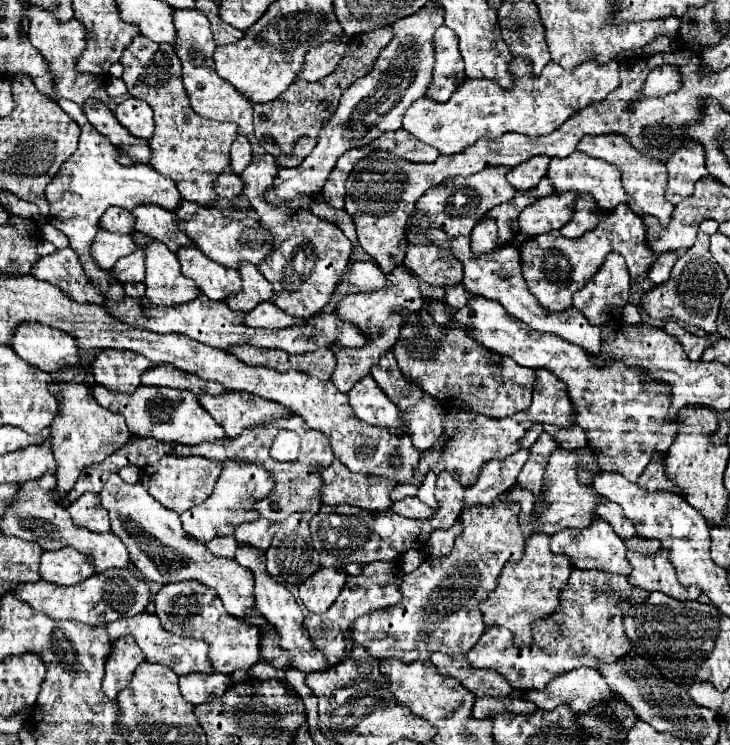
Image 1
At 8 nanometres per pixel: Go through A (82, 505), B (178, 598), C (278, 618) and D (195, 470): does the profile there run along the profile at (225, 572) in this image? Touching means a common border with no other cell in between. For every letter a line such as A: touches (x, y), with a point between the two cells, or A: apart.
A: touches (106, 510)
B: touches (211, 589)
C: touches (253, 579)
D: touches (155, 498)

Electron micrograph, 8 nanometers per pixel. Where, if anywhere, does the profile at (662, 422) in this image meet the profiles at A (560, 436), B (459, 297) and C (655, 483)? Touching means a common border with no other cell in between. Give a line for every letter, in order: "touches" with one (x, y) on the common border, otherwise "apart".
A: touches (584, 431)
B: touches (456, 309)
C: touches (643, 470)

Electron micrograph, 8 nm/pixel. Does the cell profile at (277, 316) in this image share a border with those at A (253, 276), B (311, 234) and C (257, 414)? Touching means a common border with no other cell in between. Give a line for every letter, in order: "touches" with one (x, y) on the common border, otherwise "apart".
A: touches (258, 304)
B: touches (287, 312)
C: apart

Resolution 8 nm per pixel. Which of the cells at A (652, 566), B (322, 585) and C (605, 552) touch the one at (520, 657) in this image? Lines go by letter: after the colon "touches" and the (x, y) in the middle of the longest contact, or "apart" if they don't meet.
A: touches (636, 587)
B: apart
C: touches (601, 570)

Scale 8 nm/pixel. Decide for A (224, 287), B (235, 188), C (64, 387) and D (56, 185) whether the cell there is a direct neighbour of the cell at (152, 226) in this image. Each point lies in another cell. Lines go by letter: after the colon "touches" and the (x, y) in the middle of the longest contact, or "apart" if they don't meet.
A: touches (184, 247)
B: apart
C: apart
D: touches (155, 205)

